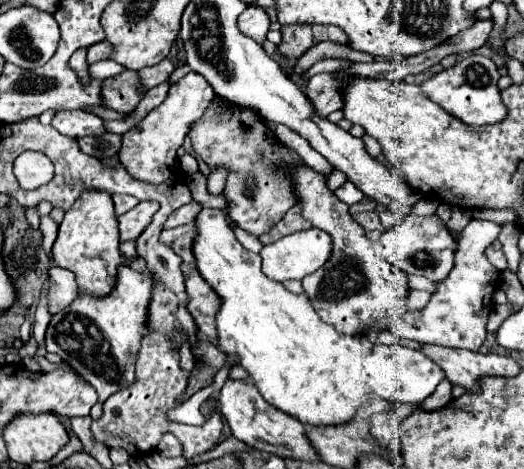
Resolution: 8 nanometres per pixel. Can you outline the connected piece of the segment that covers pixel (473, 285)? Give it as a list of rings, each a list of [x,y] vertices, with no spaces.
[[[471,220],[459,232],[459,248],[455,252],[455,266],[447,280],[437,284],[437,292],[431,296],[429,304],[423,310],[407,312],[403,316],[399,336],[417,340],[421,344],[437,344],[447,348],[465,348],[479,350],[487,336],[487,320],[493,310],[493,292],[497,290],[499,270],[491,266],[485,256],[485,250],[497,240],[501,226],[485,220]]]

